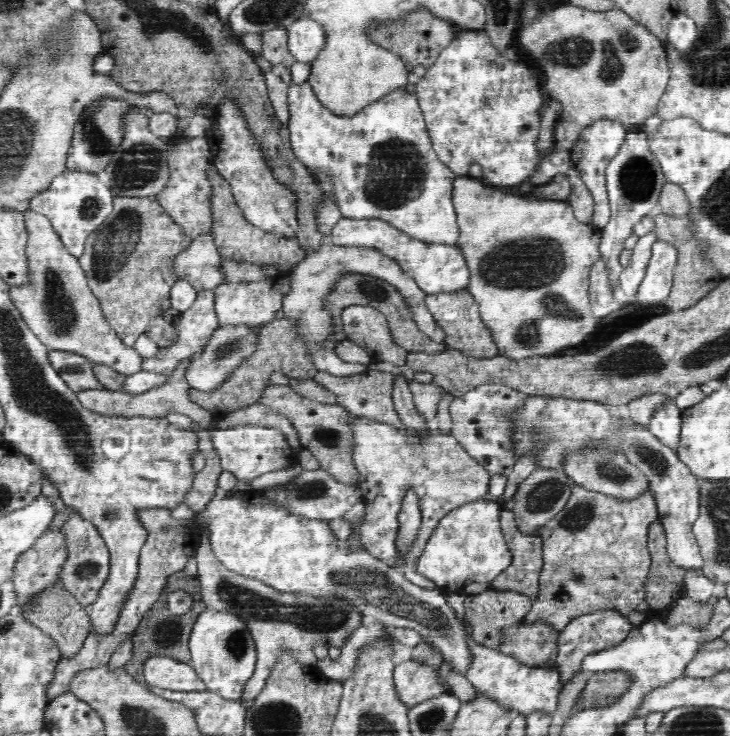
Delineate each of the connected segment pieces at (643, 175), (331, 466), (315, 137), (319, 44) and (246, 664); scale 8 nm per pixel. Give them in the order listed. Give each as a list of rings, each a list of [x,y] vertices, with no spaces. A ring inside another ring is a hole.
[[[642,130],[627,132],[624,144],[612,160],[606,170],[607,193],[609,194],[609,205],[611,206],[611,217],[609,223],[599,229],[600,257],[606,261],[610,285],[615,288],[619,285],[619,276],[624,266],[620,264],[619,254],[624,250],[624,242],[634,234],[634,226],[648,214],[652,215],[659,209],[658,198],[662,192],[663,184],[667,180],[659,167],[654,153],[650,150],[647,142],[647,133]]]
[[[268,384],[264,389],[260,403],[268,406],[277,414],[290,419],[295,431],[298,432],[300,443],[305,449],[317,457],[319,468],[332,473],[338,481],[347,485],[358,482],[359,472],[351,462],[351,448],[348,445],[348,431],[343,422],[348,418],[347,411],[337,404],[319,404],[308,397],[298,395],[290,386]]]
[[[303,81],[302,84],[289,85],[288,104],[290,107],[288,128],[290,130],[290,140],[293,145],[293,151],[303,164],[305,164],[306,169],[308,169],[311,175],[316,173],[316,175],[329,176],[329,178],[331,178],[331,184],[333,184],[331,186],[331,190],[333,190],[331,196],[335,198],[335,205],[344,218],[370,219],[371,217],[377,217],[380,220],[389,221],[390,224],[394,225],[394,228],[401,229],[402,232],[409,233],[412,237],[418,237],[424,241],[440,241],[446,244],[456,245],[459,236],[459,226],[457,223],[456,209],[453,207],[453,184],[457,175],[438,158],[428,131],[426,130],[423,112],[419,107],[416,95],[408,93],[405,87],[395,88],[382,99],[372,101],[359,113],[351,117],[340,117],[334,115],[325,105],[322,105],[312,85],[310,85],[308,81]]]
[[[301,18],[287,28],[287,47],[290,54],[302,64],[312,64],[323,48],[326,35],[314,20]]]
[[[203,610],[193,624],[191,637],[189,638],[189,650],[191,657],[188,663],[193,665],[194,670],[205,682],[208,690],[216,691],[226,700],[241,701],[245,683],[254,674],[257,663],[257,649],[255,648],[254,639],[251,638],[250,631],[247,630],[242,619],[233,616],[233,614],[229,616],[218,611]]]

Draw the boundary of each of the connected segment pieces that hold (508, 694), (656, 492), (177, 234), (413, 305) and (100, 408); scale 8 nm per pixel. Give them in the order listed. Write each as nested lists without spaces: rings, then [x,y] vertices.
[[[446,592],[446,600],[451,610],[454,610],[455,618],[461,622],[470,651],[470,665],[467,666],[466,676],[470,683],[474,685],[486,698],[494,699],[498,706],[505,710],[514,711],[515,714],[530,715],[535,712],[539,714],[552,714],[558,704],[558,694],[562,690],[559,672],[557,669],[541,669],[538,667],[522,666],[510,655],[503,655],[500,650],[490,649],[485,645],[478,644],[472,637],[471,626],[465,619],[465,598],[463,592]]]
[[[528,394],[525,408],[515,413],[513,429],[513,451],[515,460],[524,458],[522,454],[532,452],[538,456],[538,466],[554,469],[560,462],[564,464],[566,456],[570,452],[602,451],[621,452],[630,463],[638,467],[639,472],[649,480],[649,490],[655,497],[658,508],[659,520],[665,529],[667,541],[667,553],[679,567],[685,569],[700,569],[703,558],[697,543],[696,535],[692,530],[692,524],[699,518],[699,484],[697,476],[679,459],[676,450],[665,446],[650,430],[640,426],[636,420],[628,418],[628,406],[622,405],[611,407],[606,410],[601,402],[590,402],[590,400],[573,400],[573,398],[546,398],[541,394]]]
[[[117,195],[113,198],[113,211],[110,216],[101,224],[100,228],[96,228],[94,232],[90,232],[90,236],[87,237],[85,242],[85,249],[82,253],[82,256],[79,258],[79,263],[85,272],[87,277],[87,283],[90,287],[90,290],[94,293],[96,299],[98,299],[99,306],[102,309],[103,318],[106,319],[106,322],[110,323],[112,329],[114,329],[118,336],[122,339],[122,342],[126,346],[132,347],[135,343],[135,340],[146,332],[146,328],[149,322],[158,315],[164,314],[170,306],[170,291],[173,287],[173,284],[178,280],[178,273],[176,273],[176,256],[181,254],[182,251],[190,248],[192,244],[192,236],[189,236],[188,233],[184,231],[184,228],[181,227],[176,221],[173,220],[173,217],[169,215],[163,208],[162,205],[156,200],[152,195],[146,197],[130,197],[130,196],[121,196]]]
[[[331,243],[322,244],[315,252],[309,252],[296,266],[290,270],[292,275],[292,290],[282,299],[282,312],[286,318],[295,324],[295,334],[301,338],[303,346],[307,347],[311,362],[318,368],[318,371],[325,371],[334,376],[353,376],[367,370],[366,365],[358,363],[344,362],[334,351],[326,347],[326,338],[333,331],[333,315],[326,307],[326,296],[332,292],[338,280],[342,280],[346,274],[365,274],[381,278],[394,286],[400,293],[407,308],[411,312],[413,321],[422,332],[434,342],[442,343],[448,339],[448,333],[437,324],[432,313],[426,308],[424,292],[413,279],[411,279],[395,262],[382,252],[370,247],[339,247]]]
[[[180,363],[177,370],[170,376],[170,380],[162,386],[153,388],[148,392],[138,395],[125,394],[125,392],[112,391],[106,388],[95,390],[84,390],[77,393],[77,398],[82,407],[96,413],[101,413],[110,417],[154,417],[164,418],[168,417],[171,413],[180,413],[188,416],[195,423],[200,425],[203,429],[212,430],[216,427],[216,420],[212,418],[213,414],[206,411],[204,408],[198,407],[192,403],[188,396],[190,390],[187,381],[185,380],[184,373],[186,372],[186,365]]]

